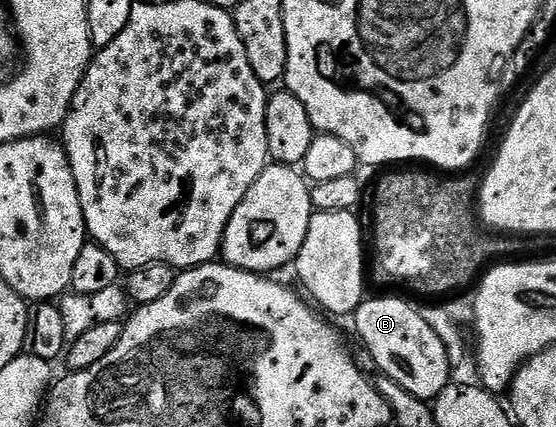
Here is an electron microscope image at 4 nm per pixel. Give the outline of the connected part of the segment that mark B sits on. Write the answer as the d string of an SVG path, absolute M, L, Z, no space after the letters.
M398 296L363 299L361 306L352 314L353 320L363 346L370 351L375 366L382 371L381 375L396 381L401 388L408 390L408 394L433 402L452 383L452 365L444 342L436 338L432 326L424 322L421 311L417 307L414 309L408 301Z

